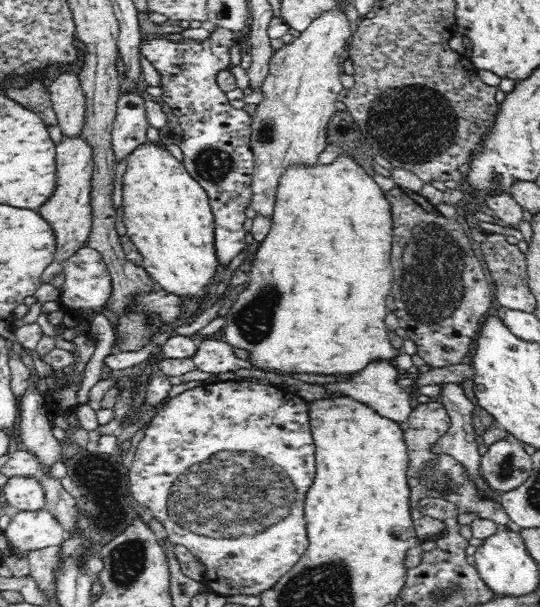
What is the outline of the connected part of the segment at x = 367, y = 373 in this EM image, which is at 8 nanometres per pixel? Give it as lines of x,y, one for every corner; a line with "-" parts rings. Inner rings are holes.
380,360
371,362
364,369
346,377
348,377
347,382
329,384
324,387
350,396
359,401
359,403
371,407
377,414
395,421
395,423
408,422
409,413
412,410
412,407
409,405
409,394
395,383
397,370
392,361

